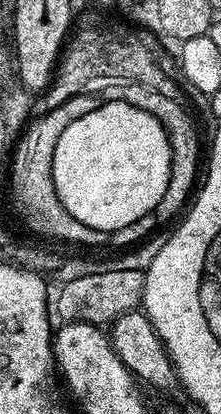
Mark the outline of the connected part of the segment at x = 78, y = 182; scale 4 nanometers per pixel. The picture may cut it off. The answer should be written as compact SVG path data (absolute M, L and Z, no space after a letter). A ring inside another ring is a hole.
M107 100L98 104L96 111L84 115L84 119L76 119L76 123L72 123L64 130L64 135L60 135L56 155L52 155L52 179L55 189L62 191L58 198L68 215L88 227L112 234L136 223L136 219L144 219L144 215L155 212L168 187L170 160L170 139L157 118L124 101ZM65 189L110 189L110 193L65 193Z

